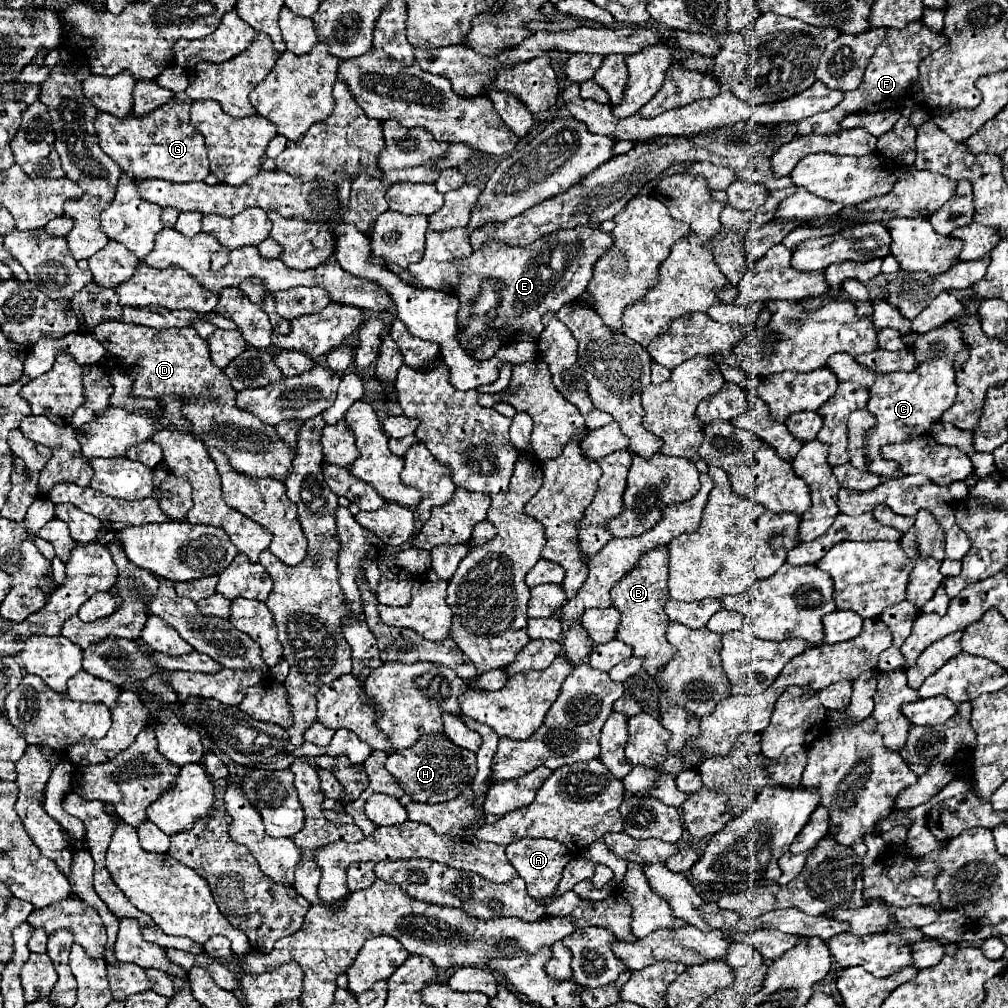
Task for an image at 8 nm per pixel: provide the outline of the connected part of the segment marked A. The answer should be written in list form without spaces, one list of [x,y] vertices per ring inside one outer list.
[[[519,839],[517,843],[513,843],[513,845],[509,843],[509,847],[505,847],[505,855],[507,855],[507,859],[511,859],[511,865],[517,869],[519,877],[525,879],[527,893],[535,901],[543,899],[547,895],[553,895],[565,865],[569,863],[569,859],[573,859],[573,853],[569,847],[565,847],[563,843],[551,841],[551,839]]]

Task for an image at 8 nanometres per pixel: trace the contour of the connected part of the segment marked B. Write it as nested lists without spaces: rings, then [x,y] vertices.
[[[665,545],[655,547],[641,555],[637,567],[627,571],[619,583],[611,589],[613,607],[621,613],[621,623],[617,629],[617,641],[627,643],[633,647],[633,655],[643,659],[643,669],[649,675],[655,675],[675,653],[675,647],[667,641],[665,629],[669,625],[669,617],[665,615],[665,603],[669,601],[669,549]]]

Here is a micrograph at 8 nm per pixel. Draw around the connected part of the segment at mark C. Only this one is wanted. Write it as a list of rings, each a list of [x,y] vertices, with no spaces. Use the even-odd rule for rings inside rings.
[[[945,323],[945,327],[937,327],[937,331],[927,331],[919,335],[913,343],[913,353],[919,363],[911,373],[877,373],[861,367],[851,355],[837,353],[829,357],[827,367],[835,373],[839,381],[861,383],[869,391],[867,411],[875,417],[875,427],[865,433],[865,457],[867,457],[867,471],[889,479],[899,473],[897,463],[883,459],[881,447],[889,443],[903,443],[909,439],[919,439],[929,435],[937,423],[941,423],[941,415],[949,411],[953,399],[957,397],[957,383],[955,383],[955,367],[961,359],[969,357],[969,347],[961,339],[961,329],[957,323]],[[883,395],[883,401],[879,401]]]

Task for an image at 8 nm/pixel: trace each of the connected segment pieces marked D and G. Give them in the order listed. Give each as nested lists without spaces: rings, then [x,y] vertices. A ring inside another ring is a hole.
[[[107,321],[99,323],[93,333],[91,333],[111,355],[113,363],[127,373],[133,379],[133,387],[131,387],[131,395],[135,397],[147,397],[147,399],[157,399],[161,401],[163,395],[173,393],[177,397],[183,399],[183,415],[185,419],[191,423],[191,435],[197,437],[199,441],[203,441],[205,447],[217,447],[219,451],[223,451],[229,459],[229,465],[243,475],[249,477],[275,477],[285,481],[287,475],[291,473],[291,461],[295,457],[295,451],[291,451],[289,447],[285,447],[285,443],[281,439],[277,439],[275,427],[261,423],[261,419],[257,419],[253,413],[237,409],[235,407],[235,393],[229,377],[211,363],[209,359],[209,349],[207,349],[207,341],[199,337],[199,333],[193,327],[183,327],[183,329],[165,329],[165,331],[157,331],[145,325],[135,325],[135,323],[125,323],[125,321]]]
[[[185,93],[173,95],[165,107],[151,111],[145,117],[117,119],[109,113],[99,113],[95,119],[95,131],[99,135],[101,149],[123,169],[123,173],[139,179],[167,179],[175,183],[199,181],[209,175],[209,161],[203,135],[197,133],[189,121],[191,99]]]

